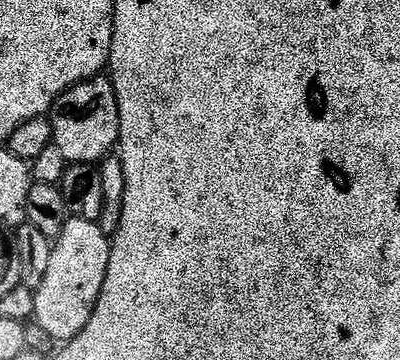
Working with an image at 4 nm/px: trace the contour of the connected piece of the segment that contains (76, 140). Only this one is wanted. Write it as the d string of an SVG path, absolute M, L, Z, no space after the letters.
M98 75L70 86L56 99L50 113L52 144L69 164L95 164L113 155L120 143L120 111L111 79Z

